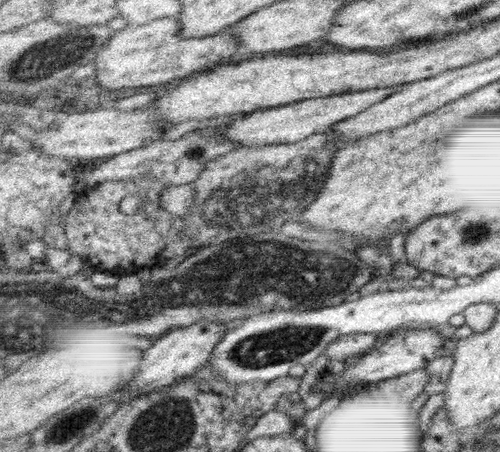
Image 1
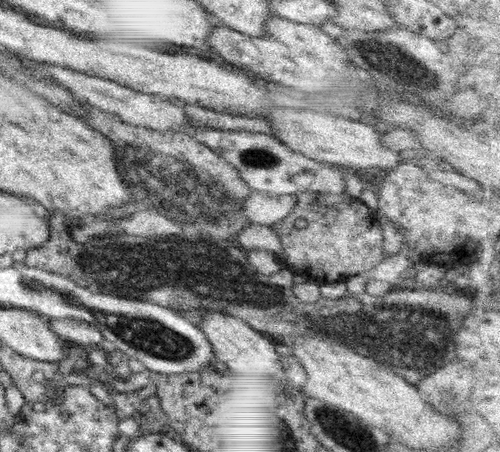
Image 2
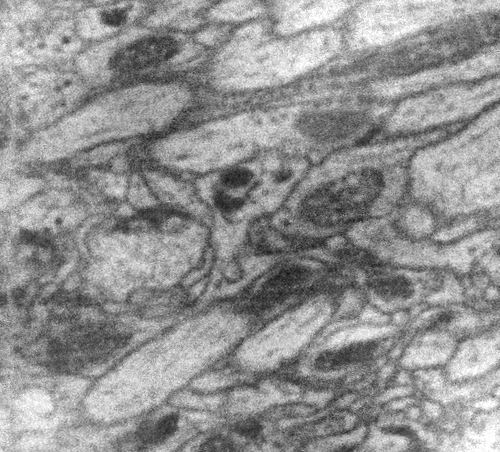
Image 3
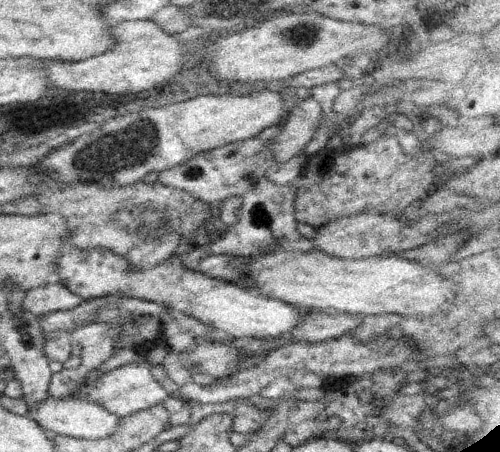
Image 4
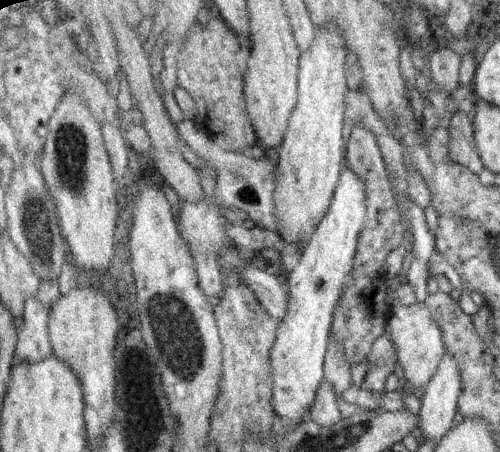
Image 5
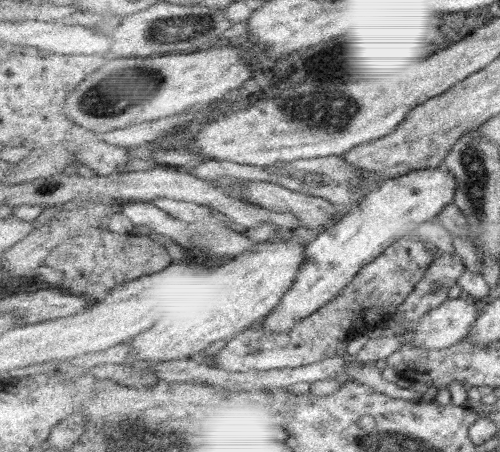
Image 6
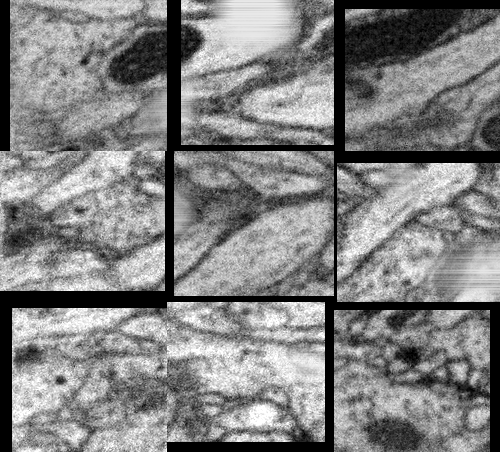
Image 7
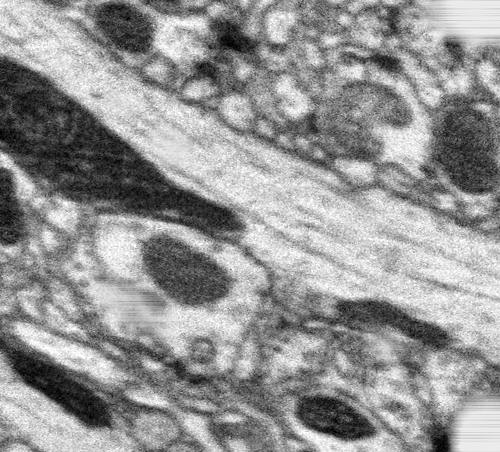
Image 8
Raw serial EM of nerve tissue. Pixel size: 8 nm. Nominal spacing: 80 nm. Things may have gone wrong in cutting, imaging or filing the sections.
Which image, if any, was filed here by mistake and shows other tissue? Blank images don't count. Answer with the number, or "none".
8

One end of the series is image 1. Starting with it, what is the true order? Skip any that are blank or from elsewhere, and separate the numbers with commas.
1, 2, 3, 4, 5, 6, 7

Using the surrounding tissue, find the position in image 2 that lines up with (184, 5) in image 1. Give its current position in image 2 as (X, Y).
(280, 10)

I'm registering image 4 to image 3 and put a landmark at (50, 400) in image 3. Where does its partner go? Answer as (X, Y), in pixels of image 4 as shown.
(498, 268)

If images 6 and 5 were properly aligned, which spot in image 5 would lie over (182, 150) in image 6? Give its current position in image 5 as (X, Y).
(151, 197)

